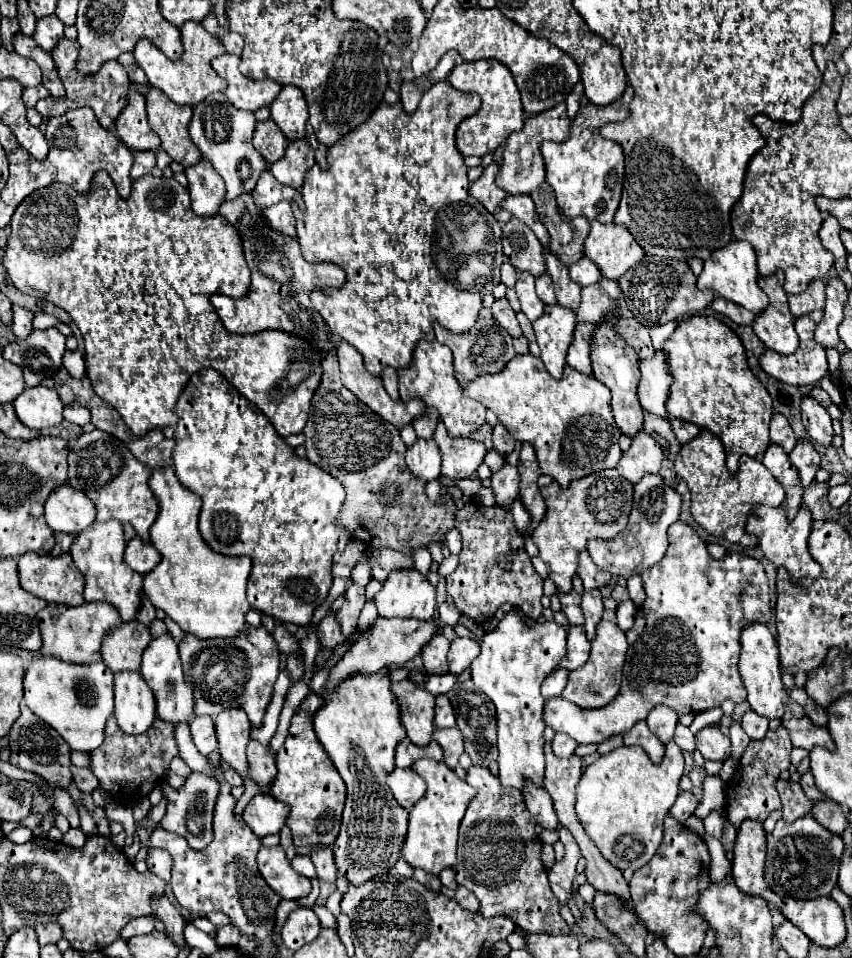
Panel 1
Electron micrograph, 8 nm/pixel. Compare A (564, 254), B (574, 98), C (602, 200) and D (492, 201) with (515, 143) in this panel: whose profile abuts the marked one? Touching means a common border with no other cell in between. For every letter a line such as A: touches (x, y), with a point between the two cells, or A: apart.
A: touches (537, 188)
B: touches (566, 111)
C: touches (553, 141)
D: touches (497, 184)

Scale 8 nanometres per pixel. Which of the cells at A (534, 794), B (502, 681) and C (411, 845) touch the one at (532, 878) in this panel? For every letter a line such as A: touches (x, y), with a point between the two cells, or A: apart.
A: touches (527, 808)
B: touches (506, 788)
C: touches (461, 819)

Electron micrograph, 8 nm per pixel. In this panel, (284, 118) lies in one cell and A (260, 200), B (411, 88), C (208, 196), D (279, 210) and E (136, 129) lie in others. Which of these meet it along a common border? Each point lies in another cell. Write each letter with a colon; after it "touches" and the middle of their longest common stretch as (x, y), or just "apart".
A: apart
B: apart
C: apart
D: apart
E: apart

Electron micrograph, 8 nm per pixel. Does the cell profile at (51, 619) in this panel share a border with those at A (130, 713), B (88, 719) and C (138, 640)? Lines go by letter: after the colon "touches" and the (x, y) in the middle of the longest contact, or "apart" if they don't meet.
A: apart
B: touches (69, 661)
C: touches (103, 638)

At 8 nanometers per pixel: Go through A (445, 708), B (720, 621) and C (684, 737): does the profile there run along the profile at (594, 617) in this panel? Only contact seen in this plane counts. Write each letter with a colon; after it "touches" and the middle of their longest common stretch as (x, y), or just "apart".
A: apart
B: apart
C: apart

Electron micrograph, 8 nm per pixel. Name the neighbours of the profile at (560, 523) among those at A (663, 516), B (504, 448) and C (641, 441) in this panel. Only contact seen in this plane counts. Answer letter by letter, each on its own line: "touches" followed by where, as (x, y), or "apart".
A: touches (622, 529)
B: apart
C: touches (623, 476)

